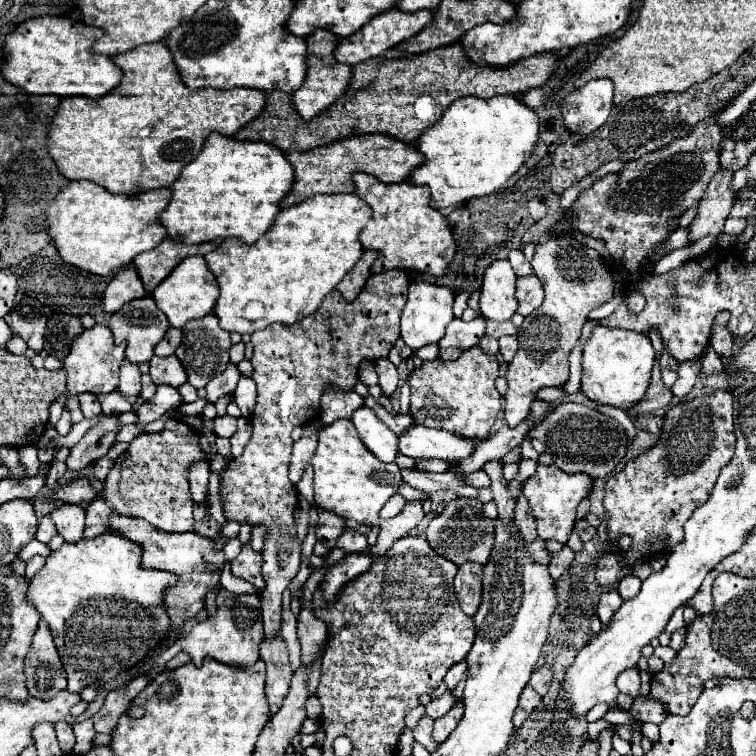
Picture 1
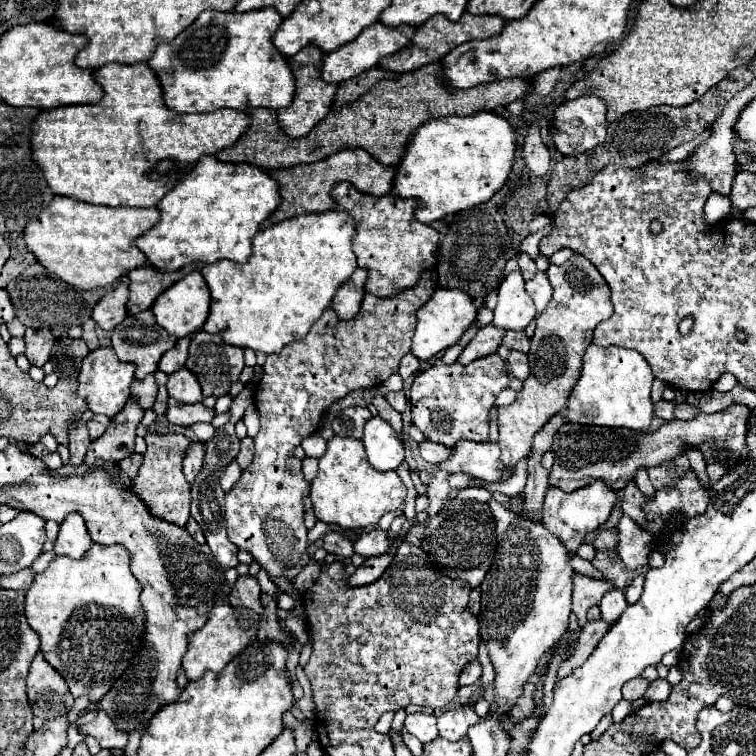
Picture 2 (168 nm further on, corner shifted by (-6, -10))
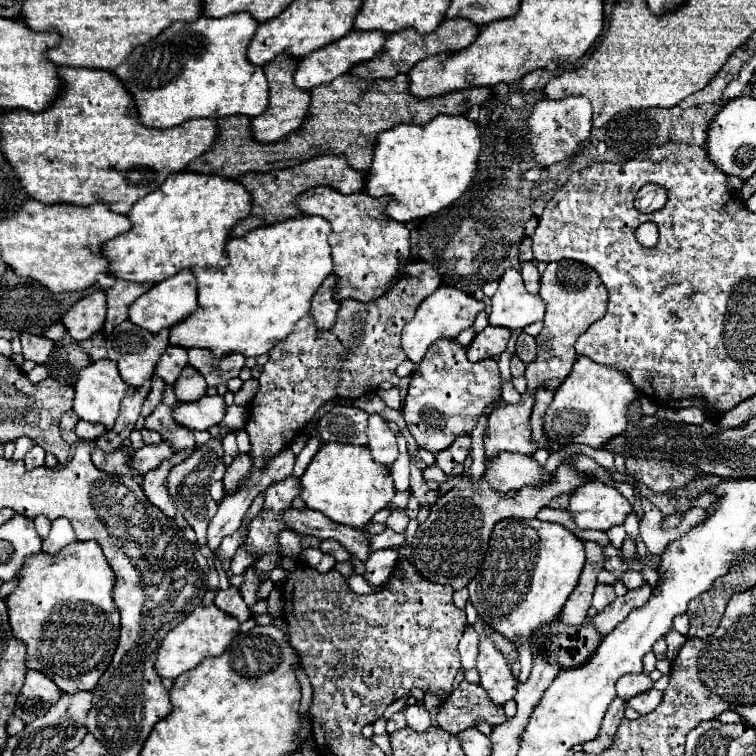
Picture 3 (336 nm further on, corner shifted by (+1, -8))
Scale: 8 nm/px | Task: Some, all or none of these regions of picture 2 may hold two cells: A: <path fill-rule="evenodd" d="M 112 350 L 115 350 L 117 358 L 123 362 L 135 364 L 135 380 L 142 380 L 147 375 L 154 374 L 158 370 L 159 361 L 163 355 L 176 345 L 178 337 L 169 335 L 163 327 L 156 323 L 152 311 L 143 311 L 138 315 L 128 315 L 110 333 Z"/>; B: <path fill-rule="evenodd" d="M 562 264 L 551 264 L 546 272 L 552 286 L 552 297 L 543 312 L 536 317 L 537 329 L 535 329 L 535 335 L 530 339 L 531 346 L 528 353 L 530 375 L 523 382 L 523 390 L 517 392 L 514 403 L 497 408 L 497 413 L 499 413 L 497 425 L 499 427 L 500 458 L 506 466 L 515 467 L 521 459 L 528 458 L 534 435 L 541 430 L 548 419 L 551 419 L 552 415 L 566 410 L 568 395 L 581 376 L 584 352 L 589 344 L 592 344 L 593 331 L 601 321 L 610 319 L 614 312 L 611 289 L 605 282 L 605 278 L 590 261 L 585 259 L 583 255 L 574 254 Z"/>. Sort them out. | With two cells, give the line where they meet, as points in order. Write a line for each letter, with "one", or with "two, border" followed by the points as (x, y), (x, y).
A: one
B: one

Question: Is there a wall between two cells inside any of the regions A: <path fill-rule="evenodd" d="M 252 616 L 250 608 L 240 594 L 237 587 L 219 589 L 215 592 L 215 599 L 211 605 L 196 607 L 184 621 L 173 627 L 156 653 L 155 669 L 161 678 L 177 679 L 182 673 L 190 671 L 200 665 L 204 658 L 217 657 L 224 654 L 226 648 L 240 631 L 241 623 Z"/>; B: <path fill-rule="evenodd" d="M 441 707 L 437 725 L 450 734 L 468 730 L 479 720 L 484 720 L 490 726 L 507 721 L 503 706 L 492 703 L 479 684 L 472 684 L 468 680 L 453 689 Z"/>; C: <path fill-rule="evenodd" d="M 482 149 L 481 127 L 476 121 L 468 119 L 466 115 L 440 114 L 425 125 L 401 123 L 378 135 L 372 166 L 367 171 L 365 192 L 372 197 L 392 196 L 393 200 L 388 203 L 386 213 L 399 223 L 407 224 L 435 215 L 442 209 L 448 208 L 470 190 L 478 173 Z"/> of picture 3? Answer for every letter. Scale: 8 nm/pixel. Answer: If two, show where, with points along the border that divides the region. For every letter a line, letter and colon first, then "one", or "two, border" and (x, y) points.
A: two, border (213, 603), (229, 615), (232, 615), (240, 623)
B: one
C: one

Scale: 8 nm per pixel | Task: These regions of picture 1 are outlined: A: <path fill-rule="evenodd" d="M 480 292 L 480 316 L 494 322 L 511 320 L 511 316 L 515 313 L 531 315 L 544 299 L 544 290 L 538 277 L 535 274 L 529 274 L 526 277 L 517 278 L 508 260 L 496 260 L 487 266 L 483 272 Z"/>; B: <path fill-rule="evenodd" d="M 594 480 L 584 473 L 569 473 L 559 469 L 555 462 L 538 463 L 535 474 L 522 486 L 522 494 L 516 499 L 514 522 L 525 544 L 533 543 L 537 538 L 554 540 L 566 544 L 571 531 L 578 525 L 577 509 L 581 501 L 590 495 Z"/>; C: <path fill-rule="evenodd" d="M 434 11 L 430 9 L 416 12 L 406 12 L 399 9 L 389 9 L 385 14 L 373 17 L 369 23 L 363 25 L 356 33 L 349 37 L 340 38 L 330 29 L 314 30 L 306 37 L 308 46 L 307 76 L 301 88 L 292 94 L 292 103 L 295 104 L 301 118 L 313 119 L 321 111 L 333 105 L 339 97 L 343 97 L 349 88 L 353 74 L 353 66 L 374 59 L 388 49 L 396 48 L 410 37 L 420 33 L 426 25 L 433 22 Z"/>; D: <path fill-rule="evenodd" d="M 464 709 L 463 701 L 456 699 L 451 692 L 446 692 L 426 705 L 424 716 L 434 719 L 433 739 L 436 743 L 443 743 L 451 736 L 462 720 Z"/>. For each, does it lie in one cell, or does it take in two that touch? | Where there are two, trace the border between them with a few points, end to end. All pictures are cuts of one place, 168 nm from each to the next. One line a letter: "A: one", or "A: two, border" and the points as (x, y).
A: two, border (518, 278), (515, 282), (514, 290), (514, 297), (517, 303), (516, 312)
B: two, border (522, 493), (535, 521), (538, 537)
C: two, border (340, 38), (333, 55), (339, 62), (352, 66)
D: two, border (458, 700), (446, 711), (434, 720)

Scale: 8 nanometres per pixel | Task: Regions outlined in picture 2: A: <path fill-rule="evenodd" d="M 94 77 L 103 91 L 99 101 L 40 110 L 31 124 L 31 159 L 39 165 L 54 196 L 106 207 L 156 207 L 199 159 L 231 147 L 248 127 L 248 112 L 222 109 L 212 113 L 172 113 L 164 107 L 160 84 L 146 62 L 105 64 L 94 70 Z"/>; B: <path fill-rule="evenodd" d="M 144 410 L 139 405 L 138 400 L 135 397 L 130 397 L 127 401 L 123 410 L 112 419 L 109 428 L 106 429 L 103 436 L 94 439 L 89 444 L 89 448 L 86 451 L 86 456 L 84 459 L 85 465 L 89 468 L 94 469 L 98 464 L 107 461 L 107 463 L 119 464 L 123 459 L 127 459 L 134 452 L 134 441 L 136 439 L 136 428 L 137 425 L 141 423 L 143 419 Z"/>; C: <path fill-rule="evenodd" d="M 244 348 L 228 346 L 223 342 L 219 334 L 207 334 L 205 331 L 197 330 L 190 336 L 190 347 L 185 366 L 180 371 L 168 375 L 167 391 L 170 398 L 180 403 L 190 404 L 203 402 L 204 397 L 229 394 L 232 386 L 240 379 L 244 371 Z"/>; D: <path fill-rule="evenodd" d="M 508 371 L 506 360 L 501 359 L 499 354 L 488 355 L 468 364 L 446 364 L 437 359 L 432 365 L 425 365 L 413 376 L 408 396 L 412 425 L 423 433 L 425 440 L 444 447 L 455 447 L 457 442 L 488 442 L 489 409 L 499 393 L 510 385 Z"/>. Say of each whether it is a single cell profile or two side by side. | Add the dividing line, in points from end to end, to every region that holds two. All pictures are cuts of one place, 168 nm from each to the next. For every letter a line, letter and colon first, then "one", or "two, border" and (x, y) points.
A: one
B: one
C: two, border (186, 366), (198, 381), (204, 396)
D: one

